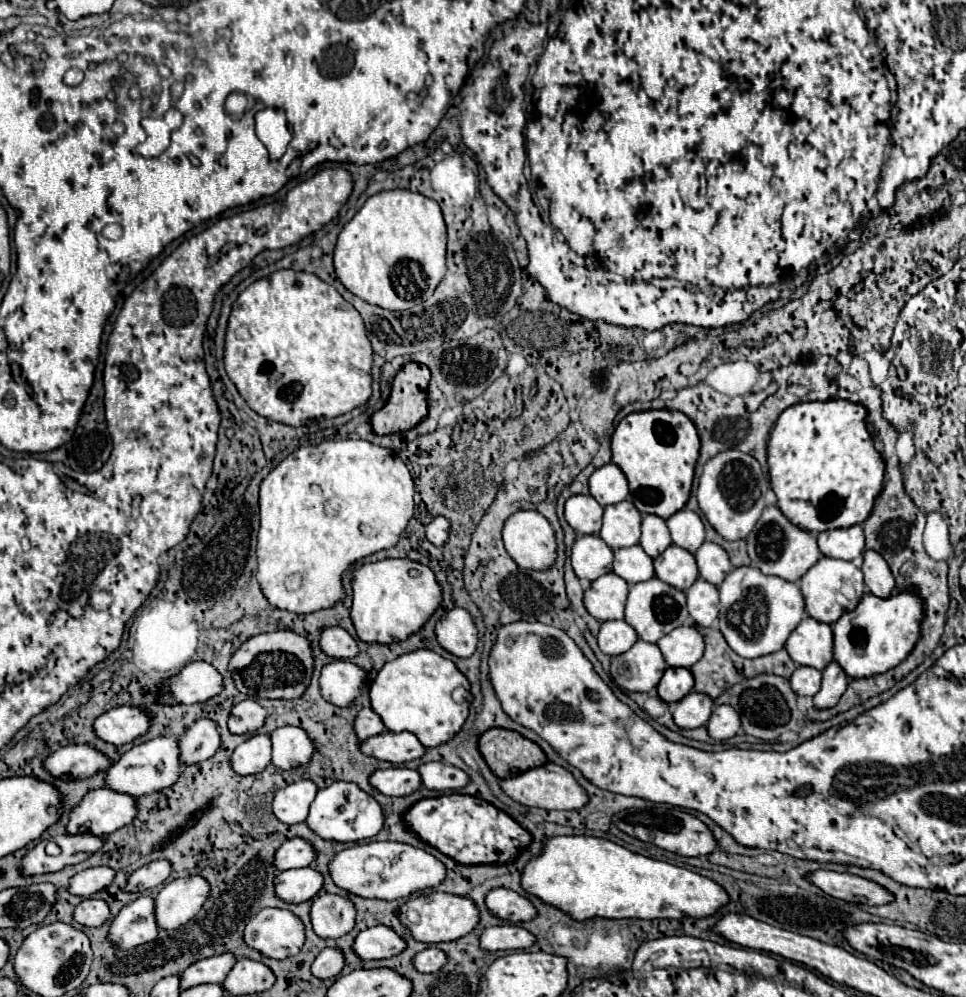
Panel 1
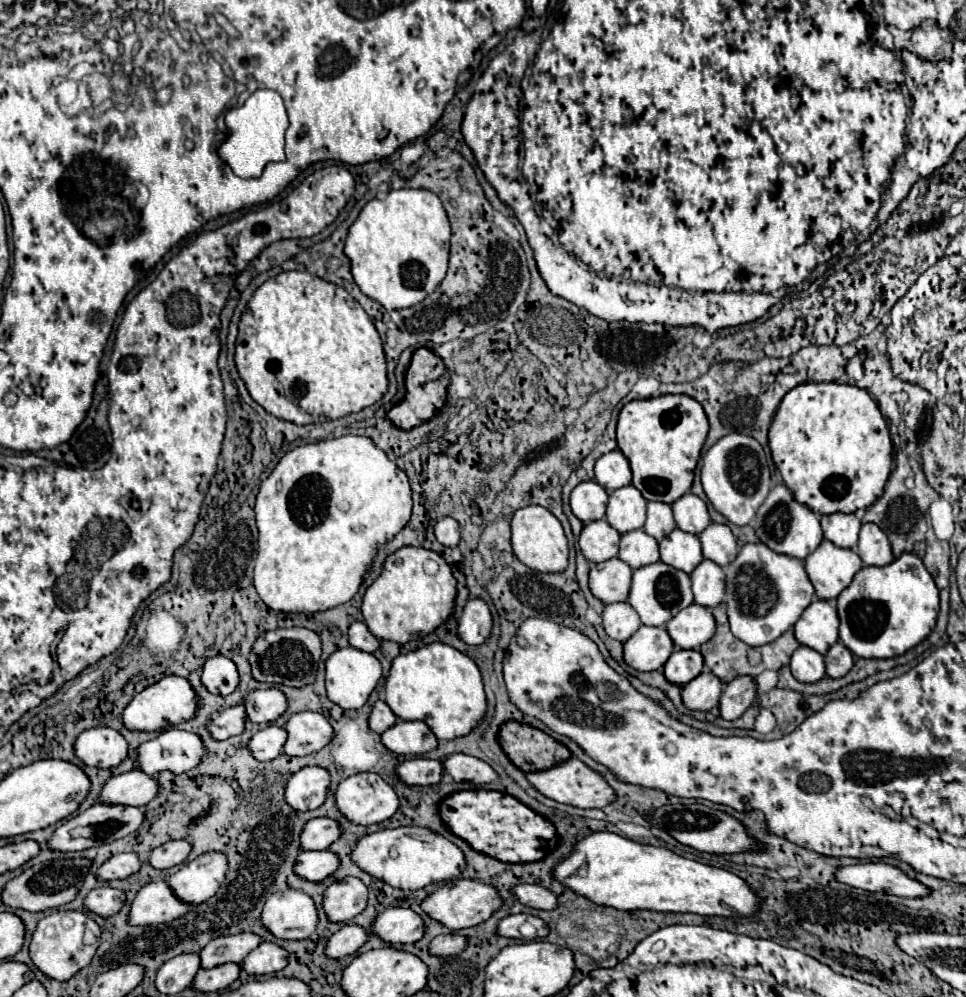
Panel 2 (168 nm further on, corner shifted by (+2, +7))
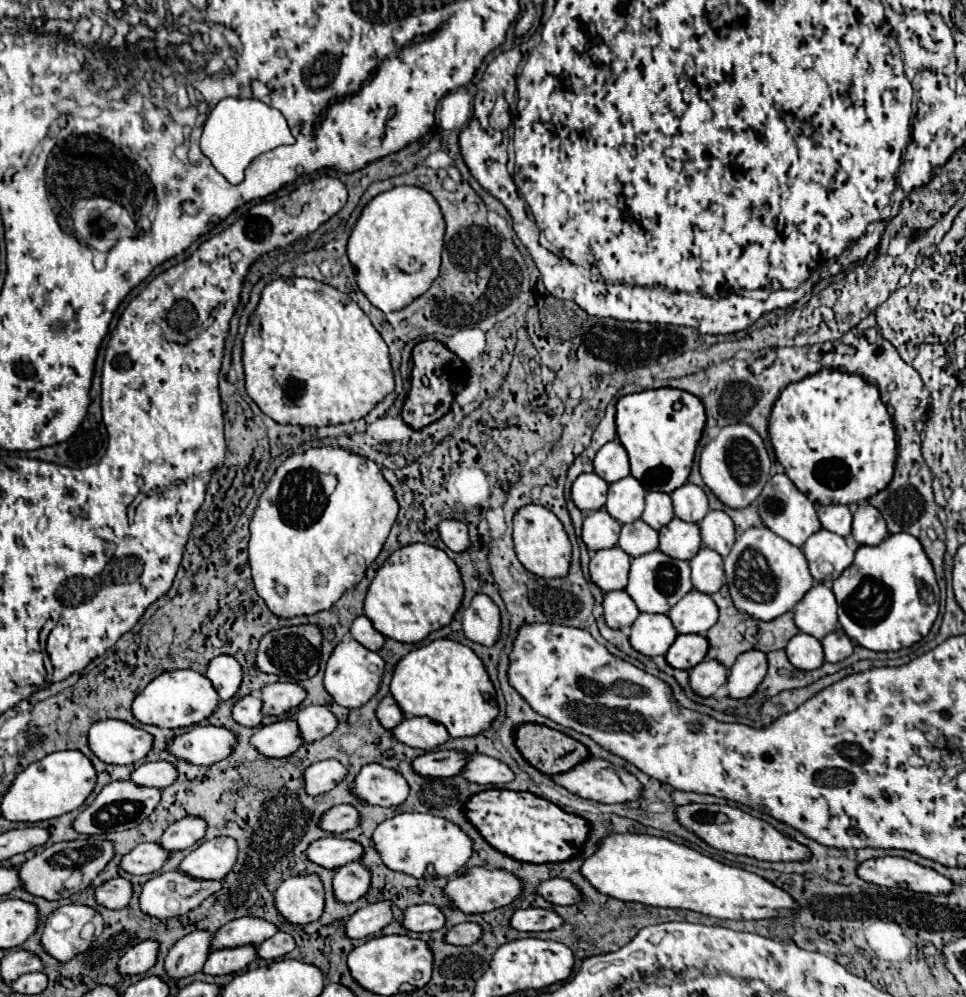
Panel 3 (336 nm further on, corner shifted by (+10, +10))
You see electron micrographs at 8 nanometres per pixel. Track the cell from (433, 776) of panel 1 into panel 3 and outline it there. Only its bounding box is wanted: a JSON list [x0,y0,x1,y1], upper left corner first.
[462,753,514,785]

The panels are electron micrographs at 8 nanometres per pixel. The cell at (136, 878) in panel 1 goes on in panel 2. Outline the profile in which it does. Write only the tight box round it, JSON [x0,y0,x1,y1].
[150,840,190,870]

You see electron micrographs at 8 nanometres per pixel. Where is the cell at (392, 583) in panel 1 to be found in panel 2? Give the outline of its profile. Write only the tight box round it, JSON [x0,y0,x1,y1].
[362,546,456,642]

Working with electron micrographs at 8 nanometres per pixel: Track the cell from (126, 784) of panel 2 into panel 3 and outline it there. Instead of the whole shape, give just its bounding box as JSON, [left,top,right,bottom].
[132,761,178,789]

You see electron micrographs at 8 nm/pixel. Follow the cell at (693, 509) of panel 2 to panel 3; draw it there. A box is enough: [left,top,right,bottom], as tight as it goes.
[670,483,710,523]

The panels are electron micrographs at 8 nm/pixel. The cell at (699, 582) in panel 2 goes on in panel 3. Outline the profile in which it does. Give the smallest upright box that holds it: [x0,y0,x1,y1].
[690,547,724,595]

